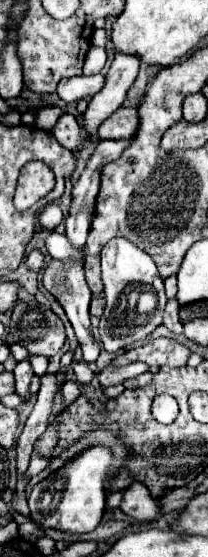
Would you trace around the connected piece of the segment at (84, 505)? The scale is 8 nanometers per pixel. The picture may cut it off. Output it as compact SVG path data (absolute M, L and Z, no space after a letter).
M91 446L71 458L65 466L51 472L41 480L29 496L31 518L37 526L57 528L73 534L85 534L95 530L105 512L105 486L113 478L113 452L107 446Z

